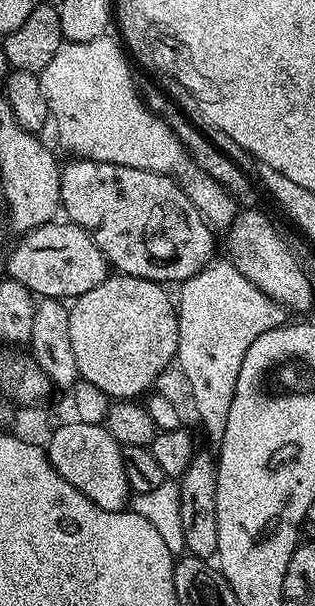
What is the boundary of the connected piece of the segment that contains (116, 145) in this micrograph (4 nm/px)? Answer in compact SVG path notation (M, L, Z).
M111 36L87 43L64 41L57 56L38 74L50 121L55 124L64 148L72 150L75 158L169 175L179 183L208 226L219 232L226 231L237 217L237 205L230 192L202 171L171 127L151 113L140 91L135 91L132 63L124 47L116 39L115 42Z

